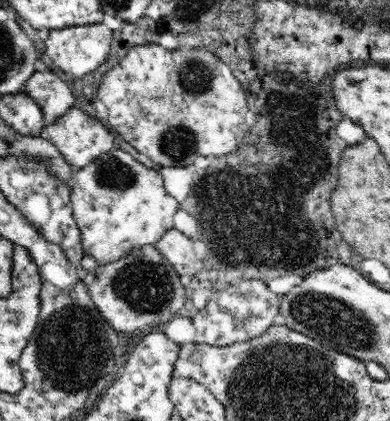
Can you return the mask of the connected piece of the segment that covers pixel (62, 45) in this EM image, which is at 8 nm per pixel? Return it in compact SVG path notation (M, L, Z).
M102 23L51 30L47 40L44 41L44 58L59 73L65 72L75 77L83 77L93 71L101 73L107 67L111 41L112 31Z

